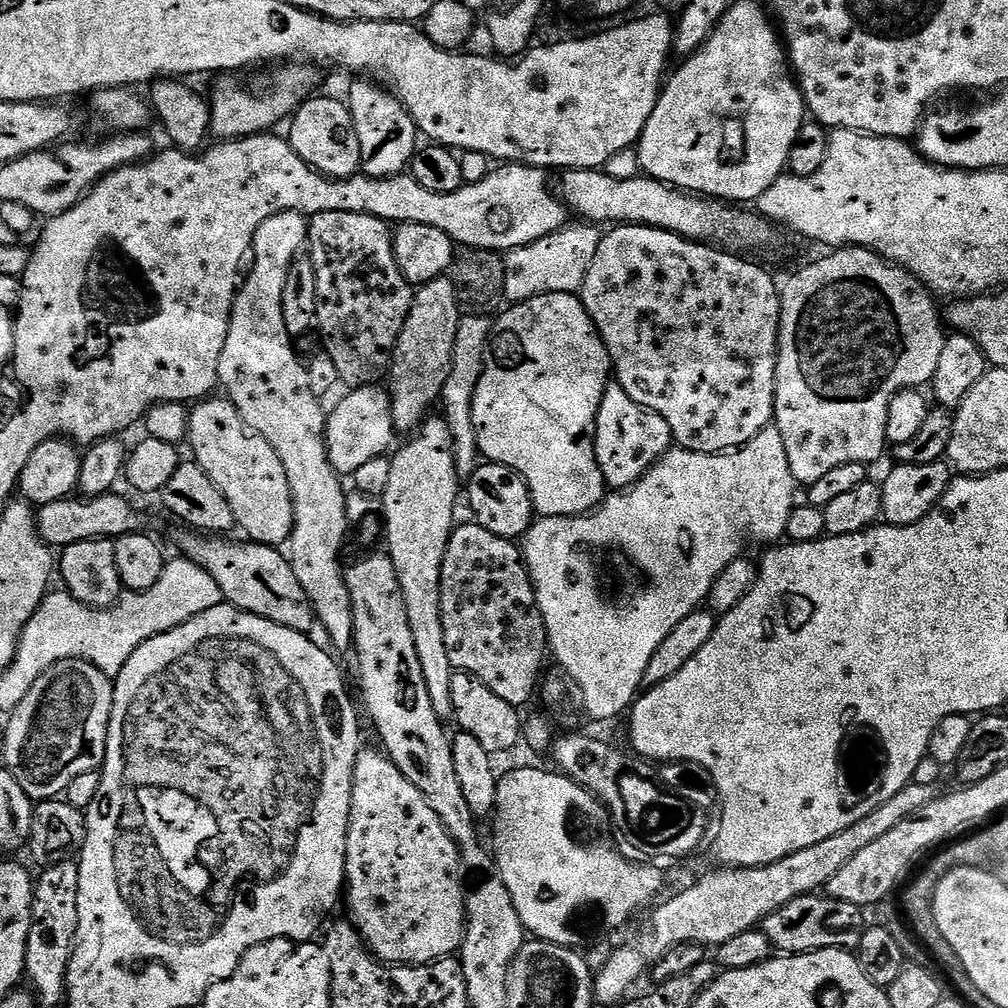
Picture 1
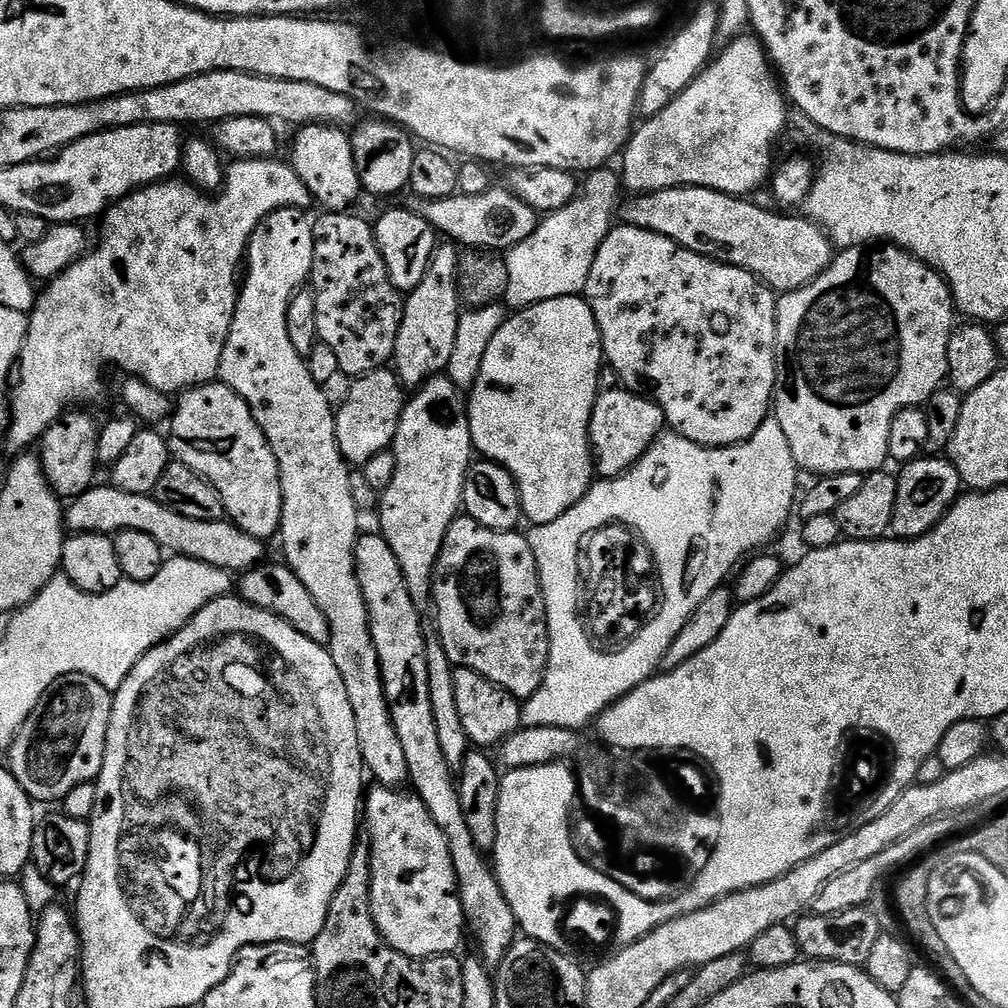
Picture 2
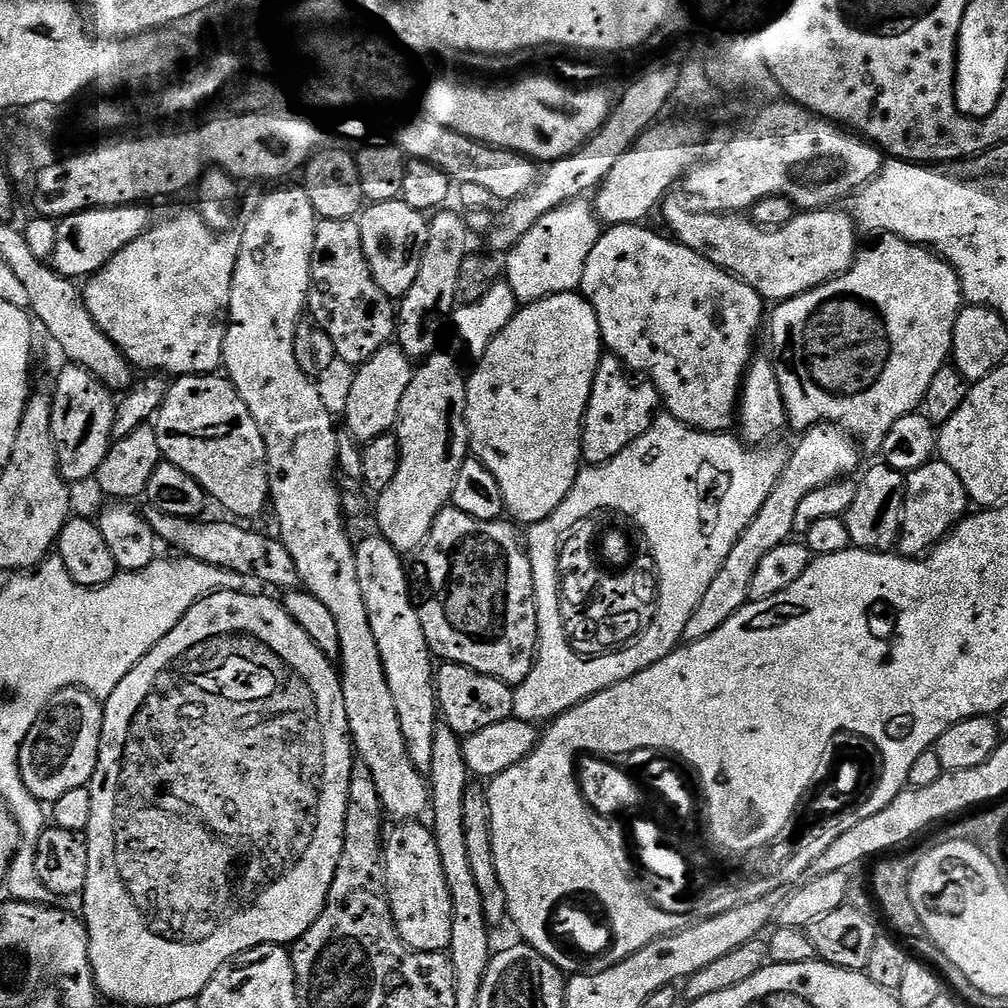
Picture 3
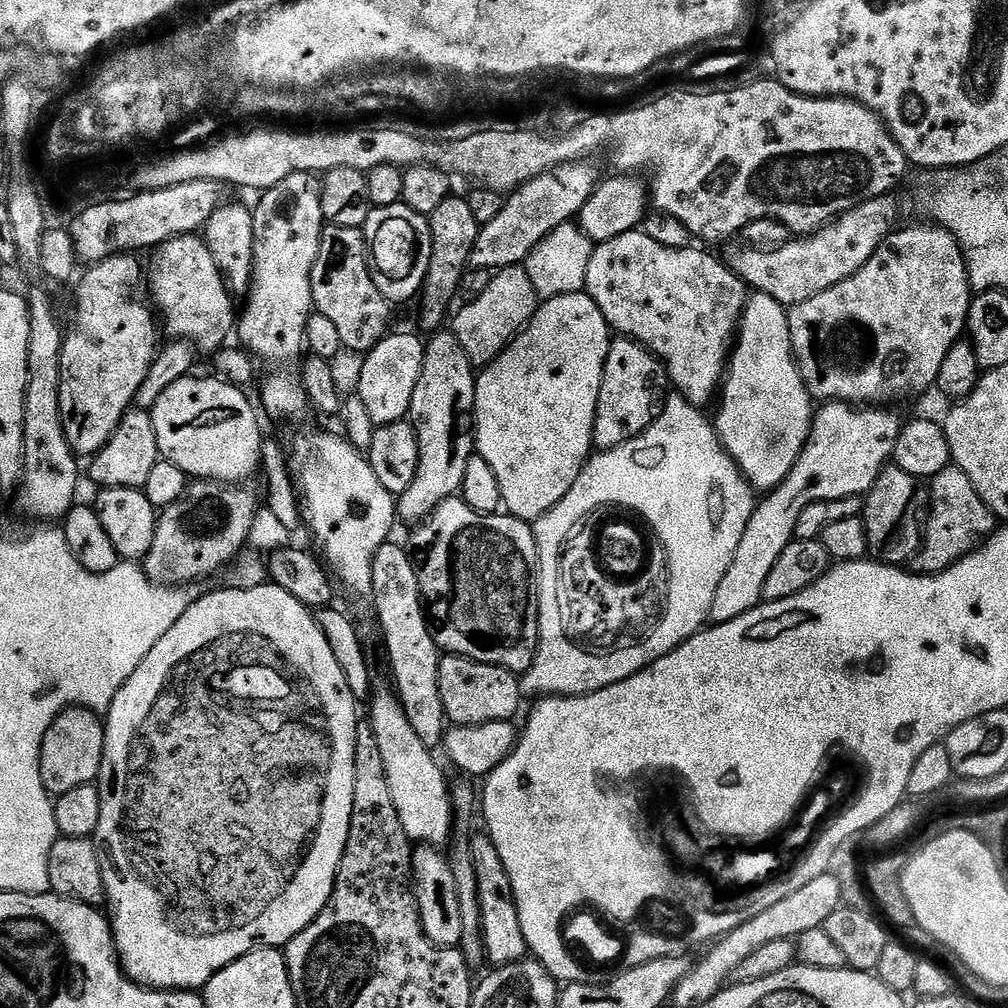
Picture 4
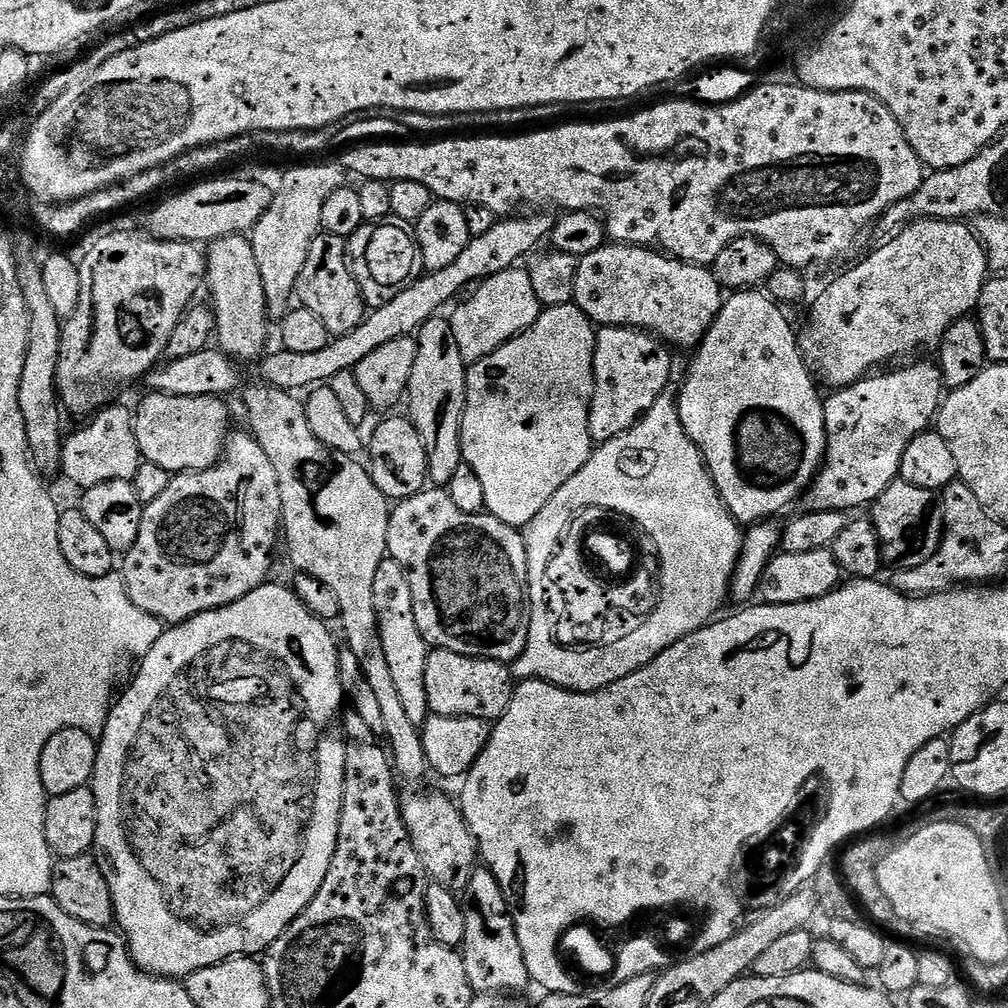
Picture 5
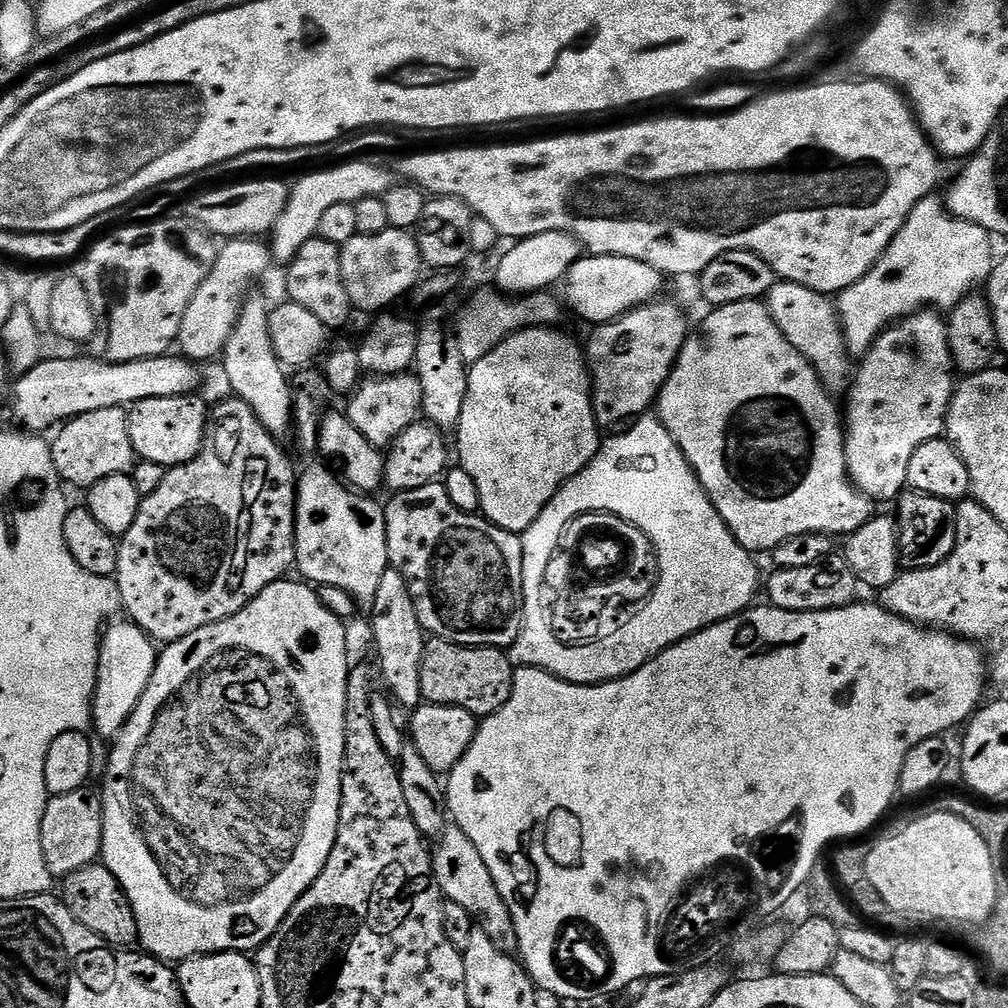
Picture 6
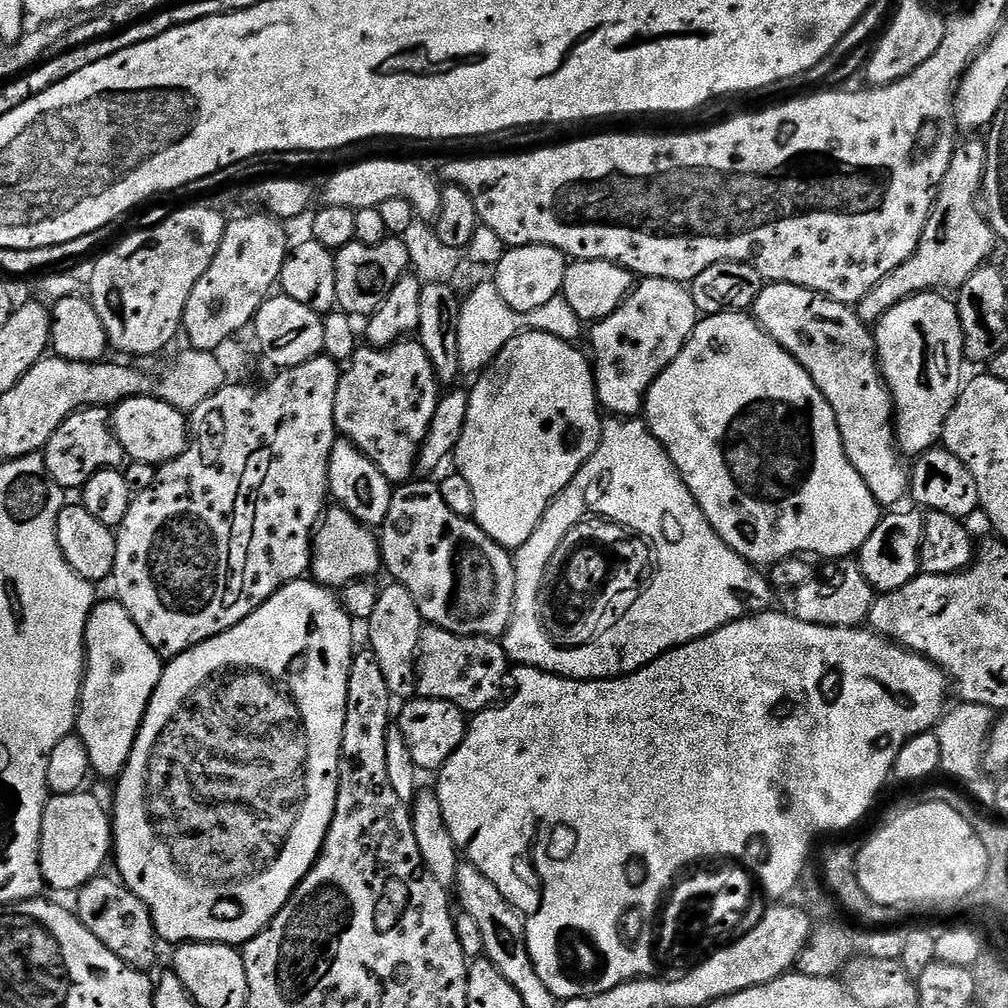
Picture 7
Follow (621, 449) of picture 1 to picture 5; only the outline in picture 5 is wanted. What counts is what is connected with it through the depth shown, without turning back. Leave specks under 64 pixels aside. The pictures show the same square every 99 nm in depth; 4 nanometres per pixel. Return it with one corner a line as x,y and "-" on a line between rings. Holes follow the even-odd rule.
604,326
597,331
596,349
594,350
594,374
596,375
596,381
594,382
594,394
592,395
592,405
590,406
590,434
592,435
593,445
599,446
605,444
621,436
623,432
629,432
648,413
650,406
654,406
654,402
658,402
660,395
670,386
671,380
668,379
672,376
671,354
673,355
669,345
665,344
663,340
653,336
650,332
645,332
638,328
609,328

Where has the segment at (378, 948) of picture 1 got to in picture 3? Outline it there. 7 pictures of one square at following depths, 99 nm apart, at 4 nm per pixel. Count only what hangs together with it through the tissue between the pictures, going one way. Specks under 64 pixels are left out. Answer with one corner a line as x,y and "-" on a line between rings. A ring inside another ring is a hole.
400,822
397,828
387,833
384,842
384,877
388,879
388,901
392,903
392,917
396,922
396,928
400,931
400,939
415,952
444,952
452,947
452,899
446,882
446,874
442,868
442,854
438,852
436,833
424,822

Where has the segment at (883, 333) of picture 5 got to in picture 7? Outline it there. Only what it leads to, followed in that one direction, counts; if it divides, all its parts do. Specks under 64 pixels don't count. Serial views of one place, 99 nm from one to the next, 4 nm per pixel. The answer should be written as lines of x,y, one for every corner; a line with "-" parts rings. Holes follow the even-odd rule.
968,138
965,144
963,141
952,155
952,161
946,170
946,178
942,178
936,194
936,204
932,207
932,213
922,230
922,238
914,250
914,254
909,260
902,262
902,266
898,266
898,270
894,270
886,278
882,278
882,282
878,282
878,286
874,286
874,290
870,290
870,294
866,294
866,298
860,300
858,315
865,324
875,325
881,316
887,314
894,306
898,306
898,302
911,296
917,296
920,292
948,290
944,288
959,290
966,282
966,278
970,278
970,274
974,274
974,270
989,263
991,256
988,255
991,254
992,247
997,247
998,241
996,233
988,224
988,218
984,215
978,201
982,196
984,171
990,159
990,148
987,143
984,145
982,141
972,139
976,138

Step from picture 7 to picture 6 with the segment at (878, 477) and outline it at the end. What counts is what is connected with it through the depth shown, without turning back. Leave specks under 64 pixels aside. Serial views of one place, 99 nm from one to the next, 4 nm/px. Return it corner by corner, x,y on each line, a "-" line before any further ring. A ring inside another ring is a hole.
777,282
773,284
766,297
766,303
778,330
812,364
820,383
829,393
847,393
854,376
854,360
844,340
844,327
840,325
840,314
835,303
832,304
823,292
815,292
801,284

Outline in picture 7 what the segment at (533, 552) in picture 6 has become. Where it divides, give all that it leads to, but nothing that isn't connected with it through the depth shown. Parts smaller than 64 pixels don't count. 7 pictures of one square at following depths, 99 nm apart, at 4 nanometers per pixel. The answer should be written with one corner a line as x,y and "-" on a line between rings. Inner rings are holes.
608,418
603,421
598,450
594,450
586,466
578,470
570,486
566,486
562,494
552,499
534,534
526,538
523,546
515,549
514,578
514,614
502,637
504,653
513,665
536,668
539,672
564,676
568,680
618,680
622,676
629,676
632,672
642,670
671,648
680,648
706,634
716,632
730,622
765,611
771,605
768,603
772,596
774,597
765,573
742,559
730,546
726,546
714,526
710,526
706,514
702,514
694,494
690,494
674,462
666,454
658,438
654,438
647,423
640,418
-
588,508
592,508
592,512
608,512
608,516
616,516
616,520
624,520
624,524
632,524
632,528
640,528
640,532
647,533
653,540
646,548
638,542
630,542
630,548
620,548
620,556
626,564
612,590
610,574
606,574
604,578
586,584
592,588
584,590
582,594
536,594
540,571
545,568
549,557
553,556
560,536
565,536
573,523
580,521
580,515
588,512
-
540,598
574,600
576,628
572,636
572,653
558,651
560,638
552,638
556,624
537,625
537,601
-
592,640
595,642
593,647
584,646
584,642

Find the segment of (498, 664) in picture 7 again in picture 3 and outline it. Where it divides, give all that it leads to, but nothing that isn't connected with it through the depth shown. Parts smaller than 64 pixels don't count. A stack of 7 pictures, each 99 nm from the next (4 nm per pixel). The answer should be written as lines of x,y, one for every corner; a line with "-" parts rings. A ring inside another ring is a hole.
441,663
434,672
436,702
443,723
463,738
472,736
478,730
494,726
494,722
513,719
514,688
490,674
470,670
461,664

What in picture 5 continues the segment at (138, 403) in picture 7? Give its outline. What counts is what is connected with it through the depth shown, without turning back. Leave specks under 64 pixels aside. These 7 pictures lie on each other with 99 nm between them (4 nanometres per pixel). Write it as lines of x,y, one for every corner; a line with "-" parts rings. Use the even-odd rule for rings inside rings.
152,392
135,409
136,437
141,457
170,473
201,472
212,468
224,455
228,429
228,408
218,396
171,396

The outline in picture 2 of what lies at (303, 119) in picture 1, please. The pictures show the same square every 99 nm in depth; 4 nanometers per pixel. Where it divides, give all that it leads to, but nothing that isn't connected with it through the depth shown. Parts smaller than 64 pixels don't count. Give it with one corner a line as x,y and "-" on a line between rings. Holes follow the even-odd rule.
305,124
297,132
300,133
292,144
290,163
306,190
310,190
313,201
329,212
349,211
353,207
351,204
362,196
351,135
334,124

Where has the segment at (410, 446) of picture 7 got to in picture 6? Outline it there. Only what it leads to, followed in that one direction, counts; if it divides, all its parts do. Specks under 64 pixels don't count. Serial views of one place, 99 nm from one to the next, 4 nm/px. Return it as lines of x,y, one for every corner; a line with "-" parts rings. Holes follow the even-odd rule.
411,371
400,372
397,376
373,376
361,379
355,392
347,397
346,415
354,427
362,433
362,438
375,448
387,450
392,443
411,424
421,419
424,403
422,402
422,386
420,379

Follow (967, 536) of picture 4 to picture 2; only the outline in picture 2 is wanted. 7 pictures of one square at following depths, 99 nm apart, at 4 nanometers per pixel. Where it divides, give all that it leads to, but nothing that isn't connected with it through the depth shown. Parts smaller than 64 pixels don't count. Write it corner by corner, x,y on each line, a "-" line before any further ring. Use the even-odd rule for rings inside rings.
917,458
909,460
896,476
896,497
892,514
891,535
898,540
913,540
915,536
933,528
951,508
956,497
961,495
962,481
958,470
951,459
924,460

